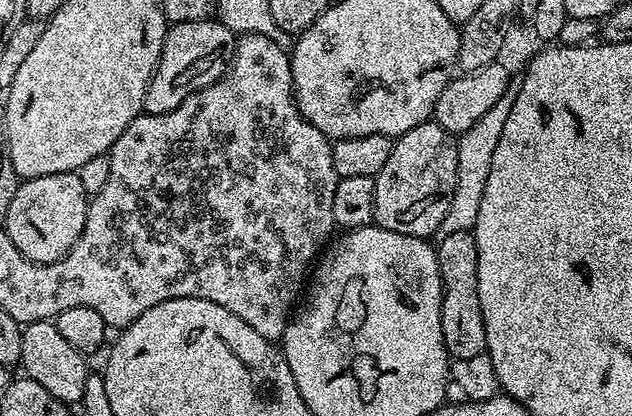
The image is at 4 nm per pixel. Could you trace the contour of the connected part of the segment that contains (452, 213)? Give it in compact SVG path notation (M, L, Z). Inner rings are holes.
M508 86L506 93L498 97L498 101L485 115L474 121L470 129L466 129L456 139L458 149L458 181L454 185L454 197L450 197L450 209L446 209L446 217L442 217L440 235L472 231L478 221L478 208L482 205L482 193L486 193L486 177L492 174L494 149L498 145L498 137L502 137L502 129L506 125L506 117L510 117L510 109L514 109L516 87Z

